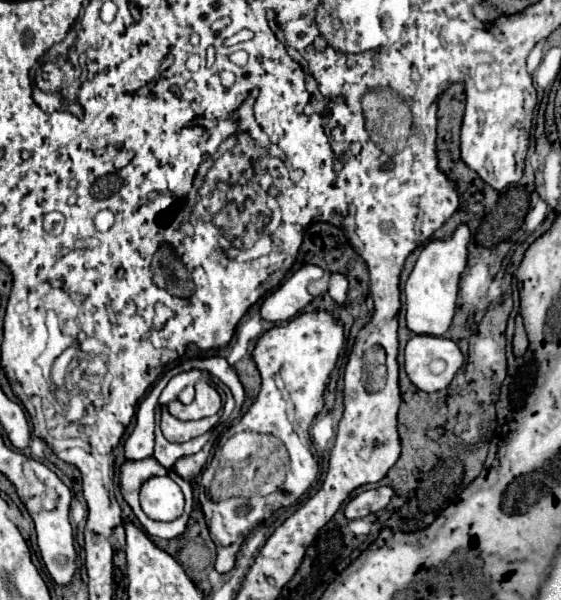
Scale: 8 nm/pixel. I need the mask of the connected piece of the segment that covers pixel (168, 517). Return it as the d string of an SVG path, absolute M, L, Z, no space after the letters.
M149 478L143 486L141 486L141 508L143 512L151 518L151 520L159 520L159 522L173 522L183 514L183 492L181 488L169 478Z

